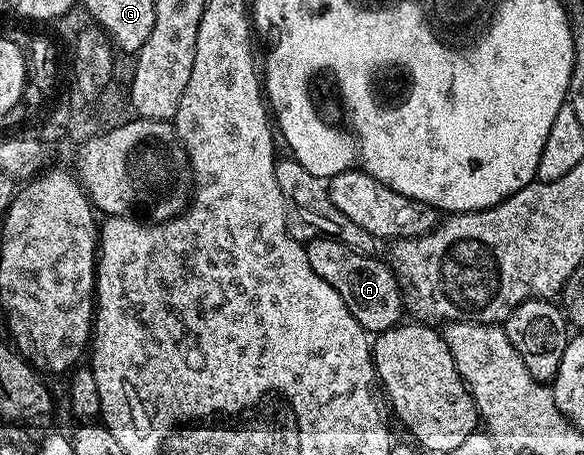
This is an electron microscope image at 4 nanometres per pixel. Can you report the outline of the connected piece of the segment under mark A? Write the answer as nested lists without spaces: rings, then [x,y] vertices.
[[[317,235],[312,239],[316,240],[307,241],[306,244],[306,258],[310,258],[310,267],[313,268],[314,274],[318,274],[318,278],[322,278],[322,282],[326,282],[330,286],[334,286],[334,290],[338,290],[338,298],[342,298],[342,302],[350,310],[350,314],[363,326],[365,332],[382,334],[386,329],[396,327],[405,319],[406,301],[401,293],[400,284],[383,259],[376,260],[375,255],[358,254],[353,248],[332,236]]]

